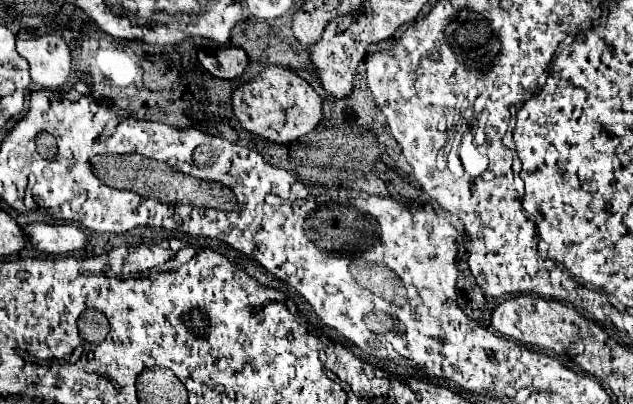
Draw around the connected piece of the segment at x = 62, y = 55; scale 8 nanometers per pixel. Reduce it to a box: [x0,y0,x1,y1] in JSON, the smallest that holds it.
[17,33,71,89]

